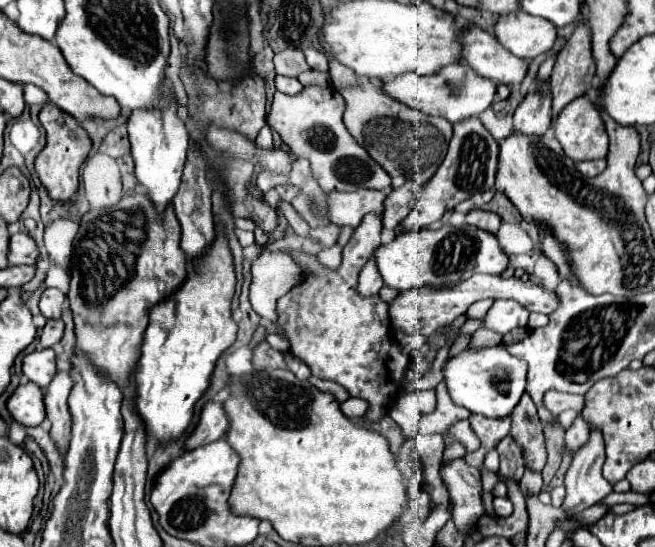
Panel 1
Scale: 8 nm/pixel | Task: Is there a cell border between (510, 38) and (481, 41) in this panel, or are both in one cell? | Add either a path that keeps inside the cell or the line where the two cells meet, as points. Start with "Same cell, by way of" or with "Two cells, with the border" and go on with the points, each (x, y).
Two cells, with the border (494, 33), (495, 38), (505, 50), (508, 50), (512, 55), (520, 59), (528, 61)

